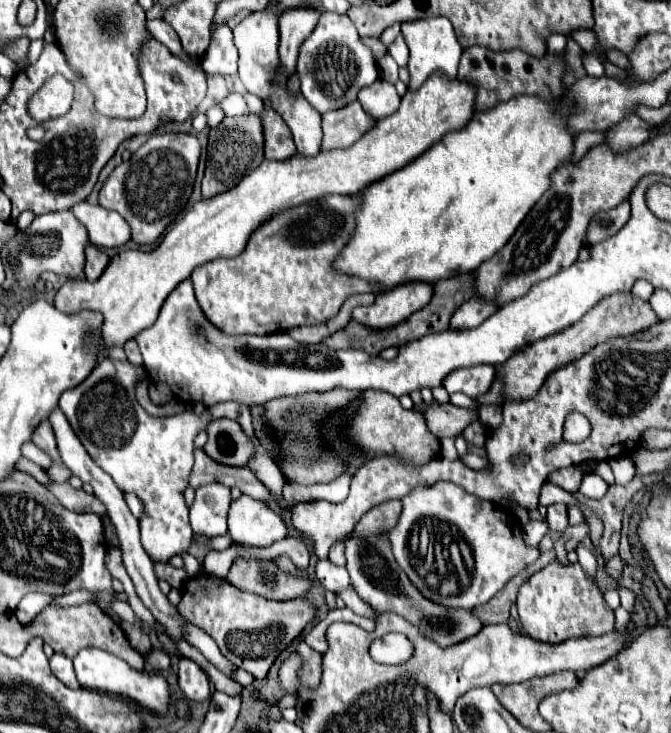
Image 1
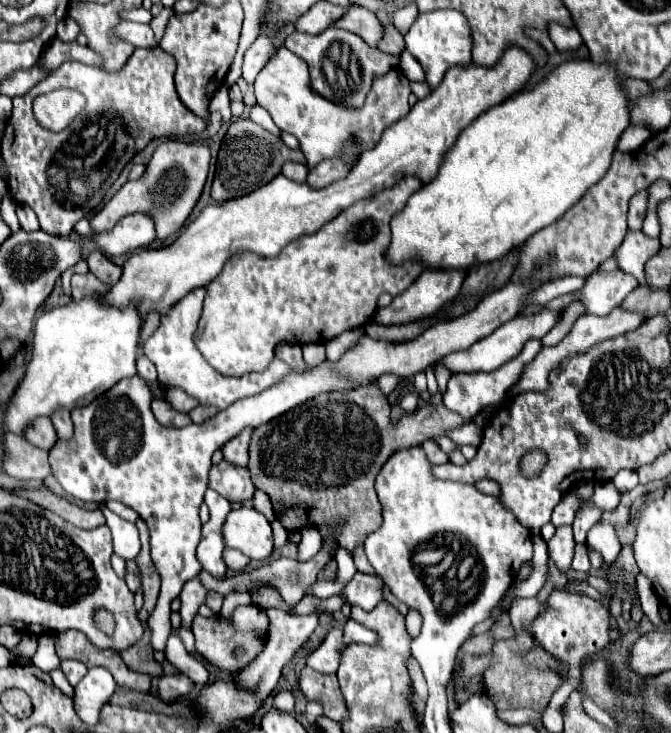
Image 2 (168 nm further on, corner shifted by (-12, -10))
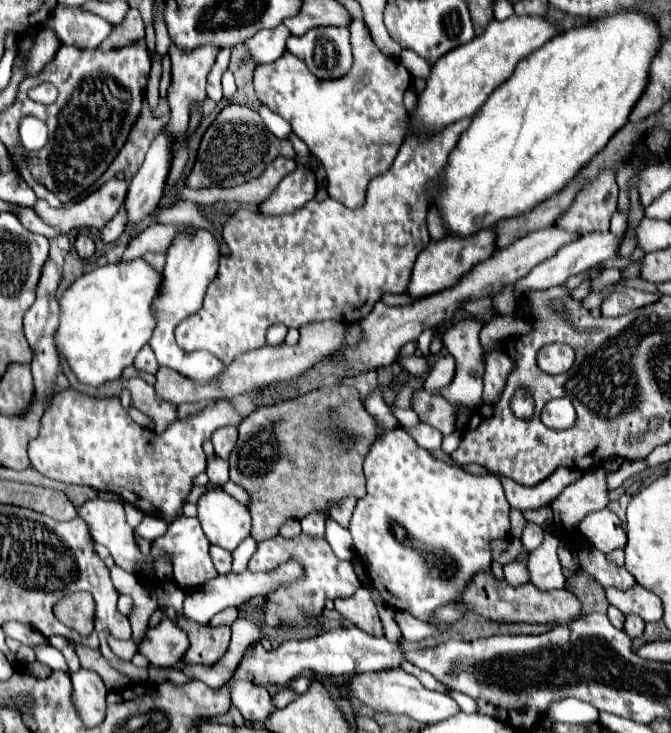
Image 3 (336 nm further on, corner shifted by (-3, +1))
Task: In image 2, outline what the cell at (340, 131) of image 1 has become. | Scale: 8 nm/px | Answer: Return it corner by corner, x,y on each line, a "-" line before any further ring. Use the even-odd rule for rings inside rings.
326,159
308,171
306,183
312,189
322,189
338,179
344,179
346,175
348,175
348,167
340,159

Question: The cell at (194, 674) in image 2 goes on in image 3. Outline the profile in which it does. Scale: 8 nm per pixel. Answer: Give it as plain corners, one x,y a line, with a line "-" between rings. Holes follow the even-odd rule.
163,618
155,628
149,628
145,632
145,640
139,652
147,656
153,666
173,668
183,660
187,648
187,634
173,620

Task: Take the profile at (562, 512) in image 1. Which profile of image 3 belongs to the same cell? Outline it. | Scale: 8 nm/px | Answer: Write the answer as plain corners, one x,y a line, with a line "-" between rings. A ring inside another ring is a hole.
547,526
541,546
529,554
527,568
531,572
531,582
541,590
565,588
565,576
557,558
559,542
561,542
559,530
553,526

